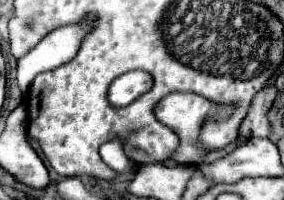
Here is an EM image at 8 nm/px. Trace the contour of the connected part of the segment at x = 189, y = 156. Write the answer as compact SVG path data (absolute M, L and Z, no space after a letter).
M171 92L165 98L159 100L159 104L155 106L155 116L161 124L169 126L179 138L181 138L181 146L177 148L172 161L178 164L197 164L202 162L205 154L203 150L197 146L197 136L199 136L199 128L203 124L203 118L227 118L231 114L231 106L215 106L213 102L209 102L207 98L199 96L199 94L191 94L191 92Z

